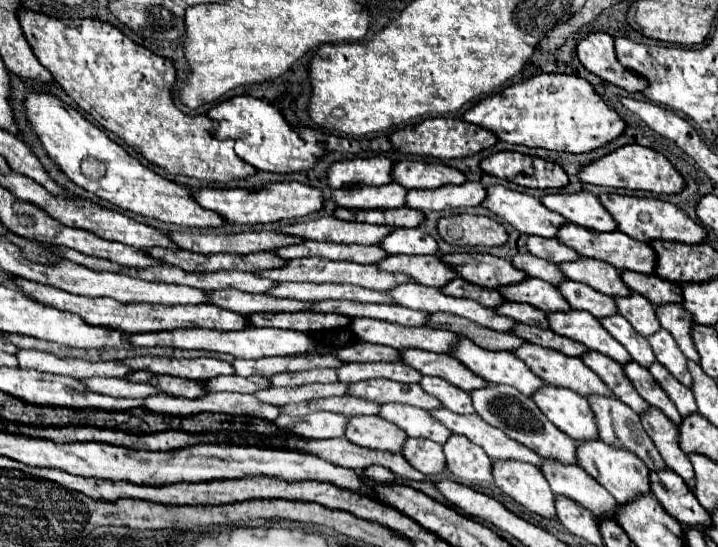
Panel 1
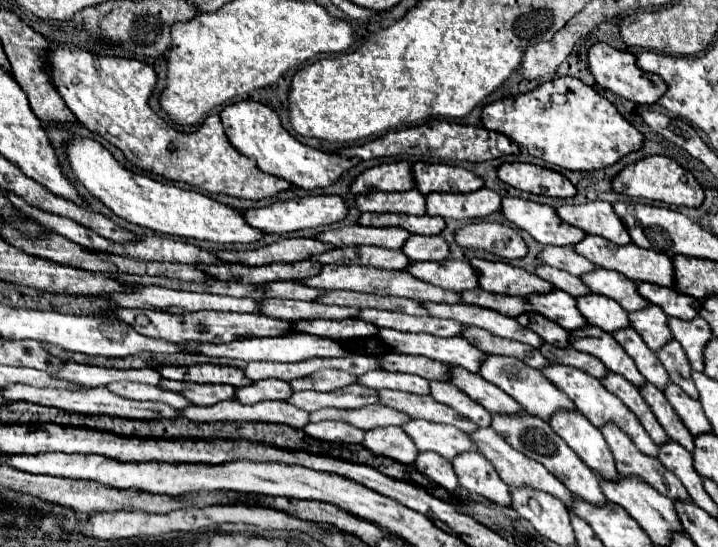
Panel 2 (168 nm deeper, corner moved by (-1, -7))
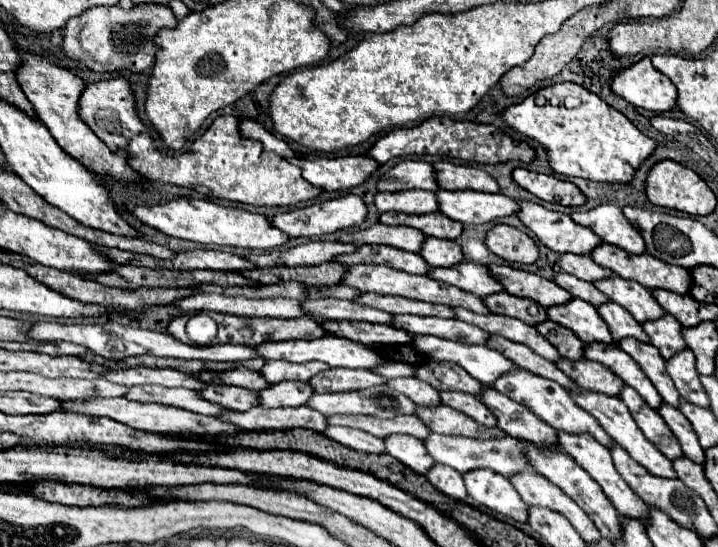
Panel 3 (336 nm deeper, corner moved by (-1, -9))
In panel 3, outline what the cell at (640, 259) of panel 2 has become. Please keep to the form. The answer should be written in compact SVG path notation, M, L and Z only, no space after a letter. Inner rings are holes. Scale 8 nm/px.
M599 244L591 252L591 258L603 268L613 270L617 276L635 280L651 290L665 288L675 294L689 294L693 286L693 278L687 268L655 260L651 254L629 254L613 244Z

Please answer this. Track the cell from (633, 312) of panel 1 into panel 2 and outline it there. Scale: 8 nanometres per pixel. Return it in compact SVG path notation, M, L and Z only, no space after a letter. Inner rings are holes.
M649 304L643 310L637 312L629 312L629 320L631 320L631 328L637 330L637 334L643 338L643 342L657 352L663 344L667 344L673 336L669 334L669 326L667 326L667 314Z

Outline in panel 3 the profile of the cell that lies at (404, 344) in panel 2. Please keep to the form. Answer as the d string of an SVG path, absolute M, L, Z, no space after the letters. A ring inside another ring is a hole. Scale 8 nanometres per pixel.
M413 336L413 346L435 362L455 362L465 368L473 378L491 386L497 378L509 374L517 366L501 352L489 346L469 346L433 336Z

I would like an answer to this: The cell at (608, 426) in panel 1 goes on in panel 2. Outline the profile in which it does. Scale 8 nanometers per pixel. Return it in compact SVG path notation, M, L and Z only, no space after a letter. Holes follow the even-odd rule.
M605 422L601 426L601 432L609 450L613 452L615 466L621 476L637 476L671 500L691 500L689 494L685 494L685 486L681 486L681 482L677 482L677 478L657 458L641 454L641 450L625 432L619 430L619 426L615 426L613 422Z

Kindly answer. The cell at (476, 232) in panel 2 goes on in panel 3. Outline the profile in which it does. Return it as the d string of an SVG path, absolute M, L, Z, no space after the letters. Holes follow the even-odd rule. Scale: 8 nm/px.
M499 224L493 230L487 232L487 246L491 252L495 252L499 258L507 262L519 262L519 264L533 264L539 258L537 244L521 230L513 226Z

